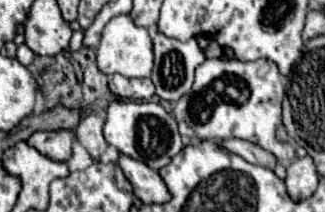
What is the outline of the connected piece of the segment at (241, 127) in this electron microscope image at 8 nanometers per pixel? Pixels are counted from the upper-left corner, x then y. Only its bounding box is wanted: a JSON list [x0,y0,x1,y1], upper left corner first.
[173,59,297,163]

